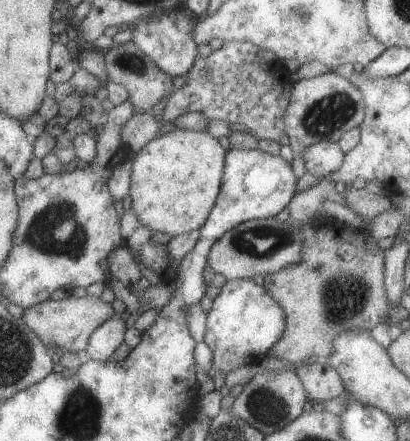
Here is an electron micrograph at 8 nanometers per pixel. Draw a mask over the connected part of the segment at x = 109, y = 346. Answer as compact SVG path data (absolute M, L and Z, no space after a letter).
M115 313L90 334L85 353L91 359L109 360L117 347L124 343L126 330L125 320L121 318L121 314Z

